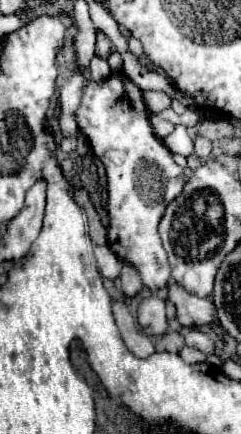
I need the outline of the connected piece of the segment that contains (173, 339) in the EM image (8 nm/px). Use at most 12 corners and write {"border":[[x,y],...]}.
{"border":[[165,333],[157,341],[157,351],[179,353],[185,341],[181,333]]}

